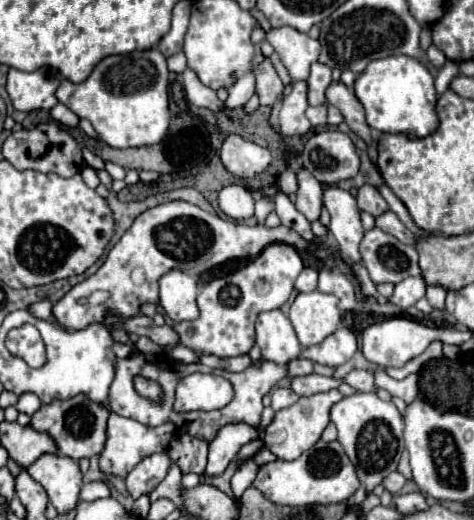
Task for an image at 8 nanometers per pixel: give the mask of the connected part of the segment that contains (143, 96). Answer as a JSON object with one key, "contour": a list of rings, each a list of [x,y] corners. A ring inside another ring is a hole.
{"contour":[[[153,46],[149,50],[135,50],[131,54],[119,54],[119,56],[107,56],[103,58],[91,76],[81,82],[73,84],[69,80],[63,80],[57,88],[57,100],[63,102],[69,110],[73,110],[79,118],[85,118],[93,124],[97,134],[103,142],[107,142],[113,148],[133,148],[133,146],[149,146],[157,144],[167,128],[169,128],[169,70],[165,56]]]}

